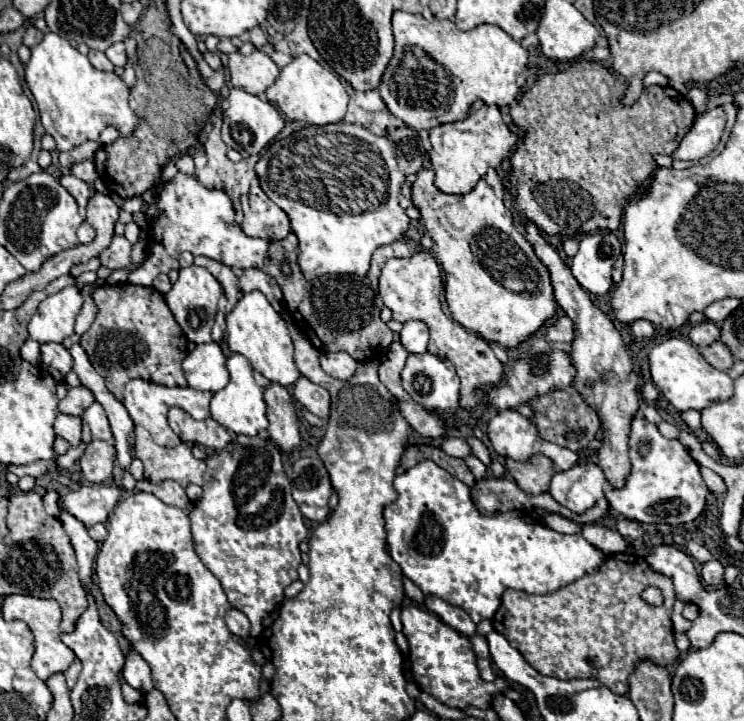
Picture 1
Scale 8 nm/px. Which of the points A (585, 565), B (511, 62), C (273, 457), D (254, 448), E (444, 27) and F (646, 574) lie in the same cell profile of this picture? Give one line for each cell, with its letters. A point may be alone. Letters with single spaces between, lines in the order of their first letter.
A
B E
C D
F

